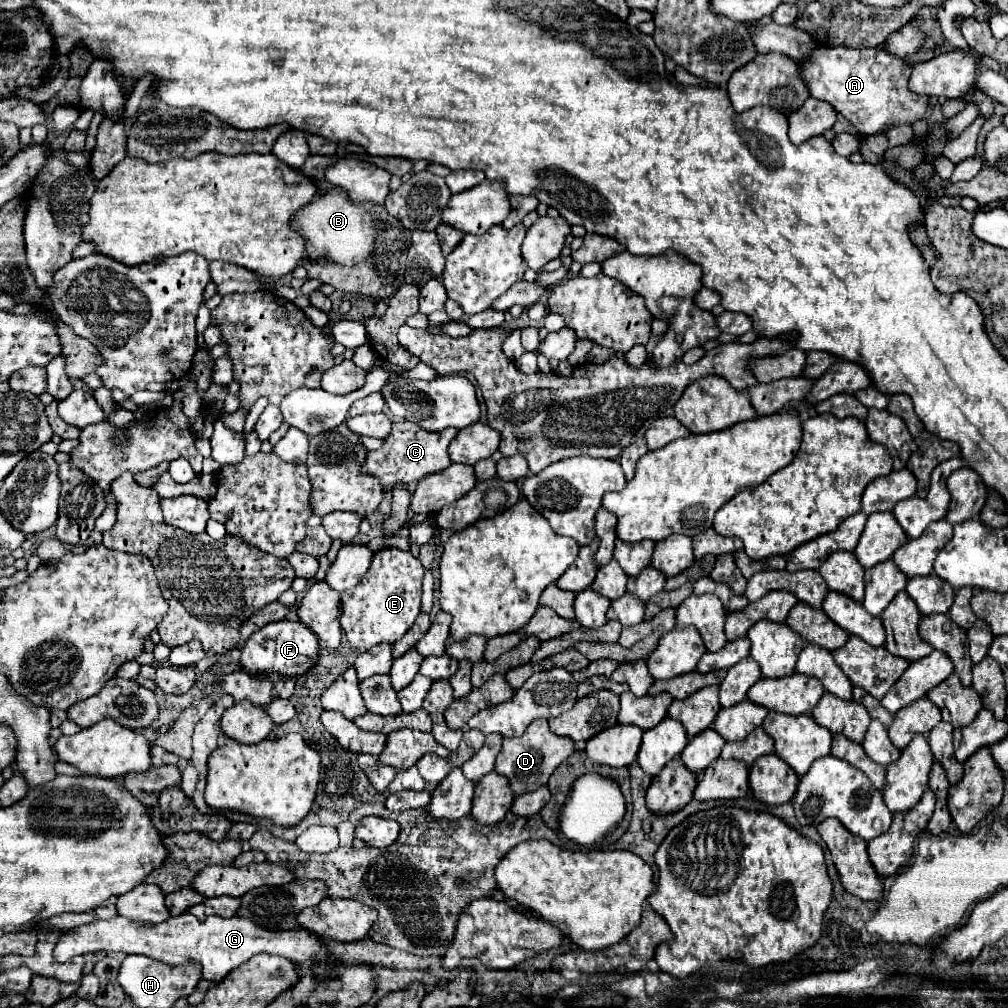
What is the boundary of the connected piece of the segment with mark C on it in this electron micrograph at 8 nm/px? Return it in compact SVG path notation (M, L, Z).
M395 421L391 433L383 439L383 445L377 451L367 451L361 473L375 475L381 481L383 491L391 491L397 483L417 483L419 479L439 473L451 465L447 447L457 435L457 429L445 429L443 433L427 433L411 421Z

